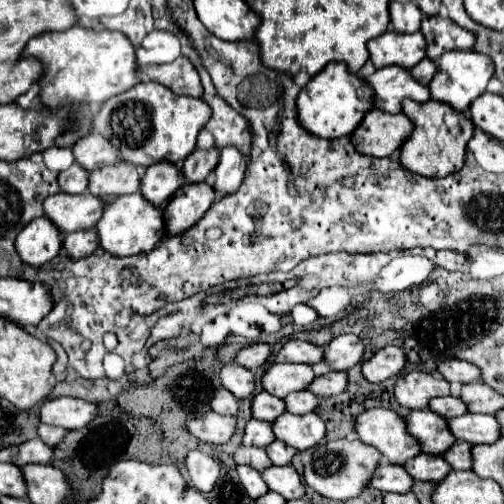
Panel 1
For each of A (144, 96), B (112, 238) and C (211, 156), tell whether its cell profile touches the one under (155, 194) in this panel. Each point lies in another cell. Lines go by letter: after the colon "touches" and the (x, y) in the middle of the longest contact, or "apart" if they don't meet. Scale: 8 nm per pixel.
A: touches (164, 160)
B: touches (149, 201)
C: touches (181, 174)

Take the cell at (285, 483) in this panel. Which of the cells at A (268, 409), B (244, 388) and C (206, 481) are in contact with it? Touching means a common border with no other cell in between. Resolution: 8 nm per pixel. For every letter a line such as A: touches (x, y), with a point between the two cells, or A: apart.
A: apart
B: apart
C: apart

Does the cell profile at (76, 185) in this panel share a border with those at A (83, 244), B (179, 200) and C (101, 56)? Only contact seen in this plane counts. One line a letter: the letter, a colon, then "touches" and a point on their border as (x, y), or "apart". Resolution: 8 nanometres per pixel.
A: apart
B: apart
C: apart

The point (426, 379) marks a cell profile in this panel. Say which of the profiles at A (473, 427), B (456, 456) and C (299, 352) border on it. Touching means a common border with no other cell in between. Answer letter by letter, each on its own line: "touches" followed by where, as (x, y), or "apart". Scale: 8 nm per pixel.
A: apart
B: apart
C: apart

